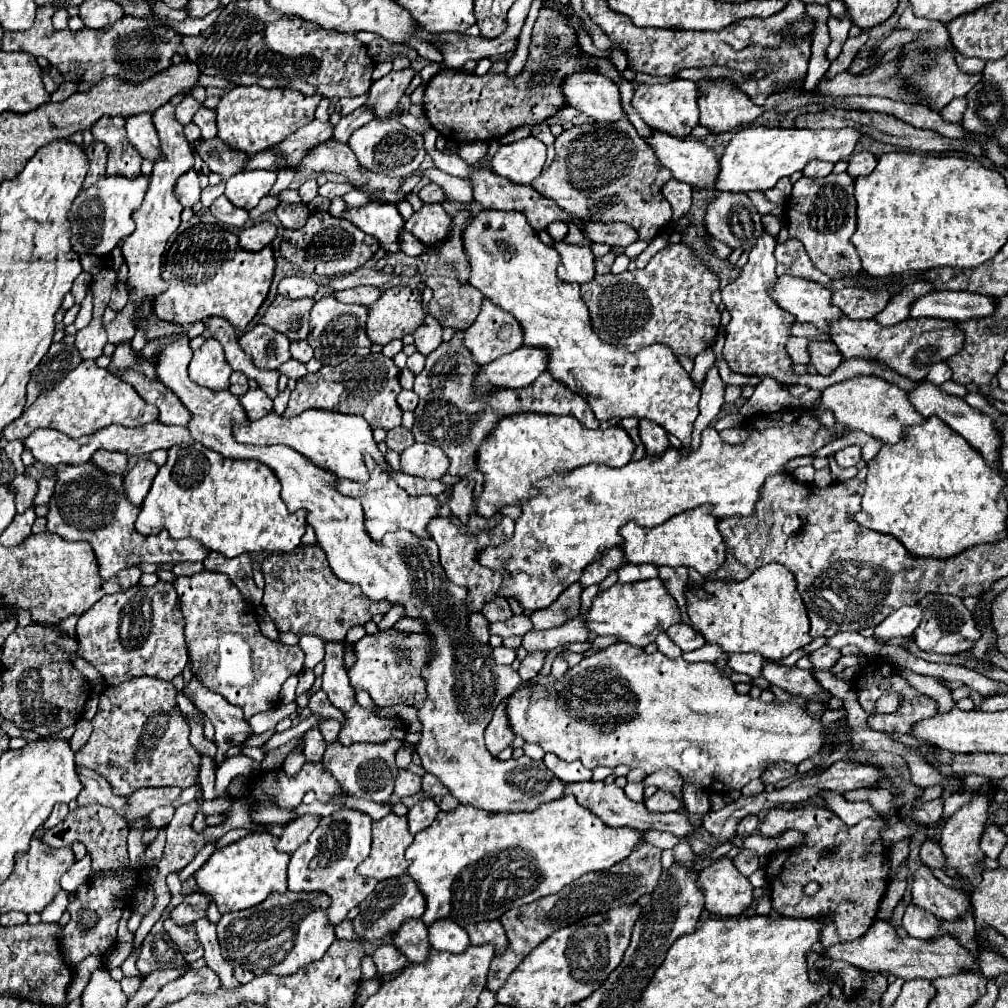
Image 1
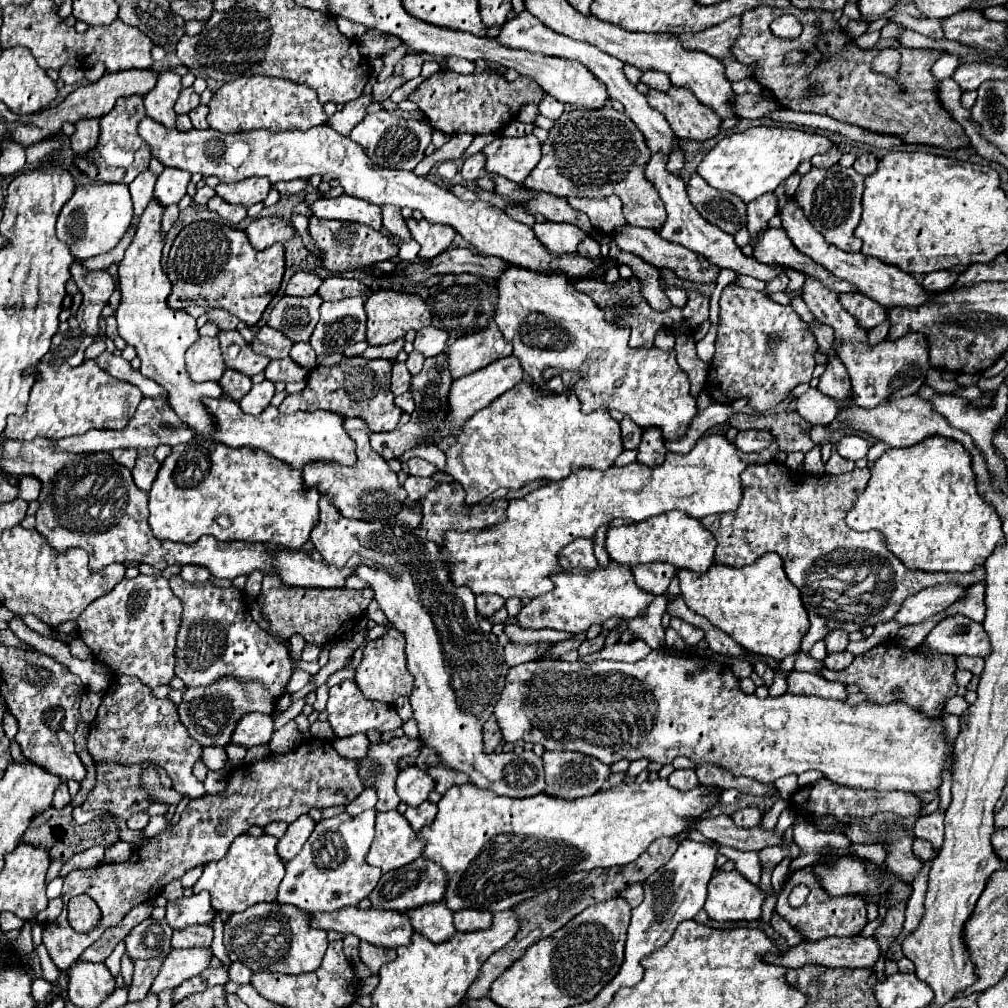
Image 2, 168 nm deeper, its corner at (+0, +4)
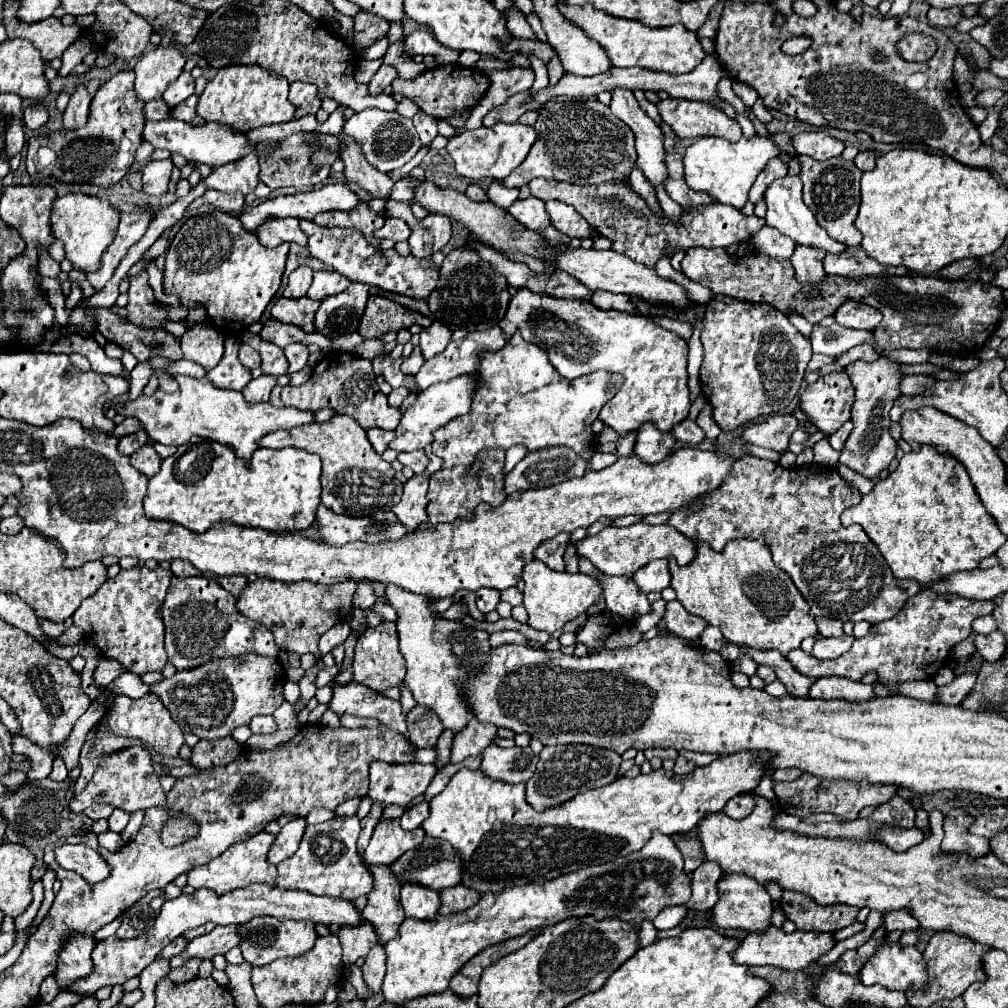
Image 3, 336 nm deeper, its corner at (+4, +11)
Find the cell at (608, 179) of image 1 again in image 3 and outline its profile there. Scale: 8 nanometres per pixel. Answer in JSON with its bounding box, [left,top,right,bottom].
[503,96,637,188]

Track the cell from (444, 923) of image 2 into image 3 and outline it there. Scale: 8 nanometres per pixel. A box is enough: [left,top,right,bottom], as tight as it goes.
[401,882,439,920]

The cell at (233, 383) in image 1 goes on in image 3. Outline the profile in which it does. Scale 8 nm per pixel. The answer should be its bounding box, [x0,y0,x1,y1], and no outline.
[207,338,251,390]

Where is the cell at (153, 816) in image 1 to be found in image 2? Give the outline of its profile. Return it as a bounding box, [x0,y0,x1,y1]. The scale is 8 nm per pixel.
[127,813,151,829]

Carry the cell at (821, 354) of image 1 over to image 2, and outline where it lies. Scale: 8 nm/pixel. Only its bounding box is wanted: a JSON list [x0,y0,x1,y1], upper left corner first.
[817,357,853,401]

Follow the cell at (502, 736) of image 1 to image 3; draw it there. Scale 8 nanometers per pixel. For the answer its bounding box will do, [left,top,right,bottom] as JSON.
[449,718,497,764]

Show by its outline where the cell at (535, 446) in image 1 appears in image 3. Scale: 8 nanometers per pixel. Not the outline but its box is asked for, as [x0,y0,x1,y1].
[433,332,609,468]

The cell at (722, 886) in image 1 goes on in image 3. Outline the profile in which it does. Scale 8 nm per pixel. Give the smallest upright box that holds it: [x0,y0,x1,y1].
[711,874,773,934]

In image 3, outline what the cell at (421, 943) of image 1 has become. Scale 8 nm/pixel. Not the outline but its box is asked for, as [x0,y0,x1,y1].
[67,884,361,996]

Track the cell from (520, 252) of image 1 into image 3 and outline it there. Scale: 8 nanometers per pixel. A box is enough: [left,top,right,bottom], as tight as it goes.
[499,290,691,436]

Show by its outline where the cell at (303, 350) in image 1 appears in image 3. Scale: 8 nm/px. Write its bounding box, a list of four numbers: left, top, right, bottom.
[285,344,309,374]

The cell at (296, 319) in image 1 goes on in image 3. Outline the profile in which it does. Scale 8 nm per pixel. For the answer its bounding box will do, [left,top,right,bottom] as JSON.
[271,298,319,332]

